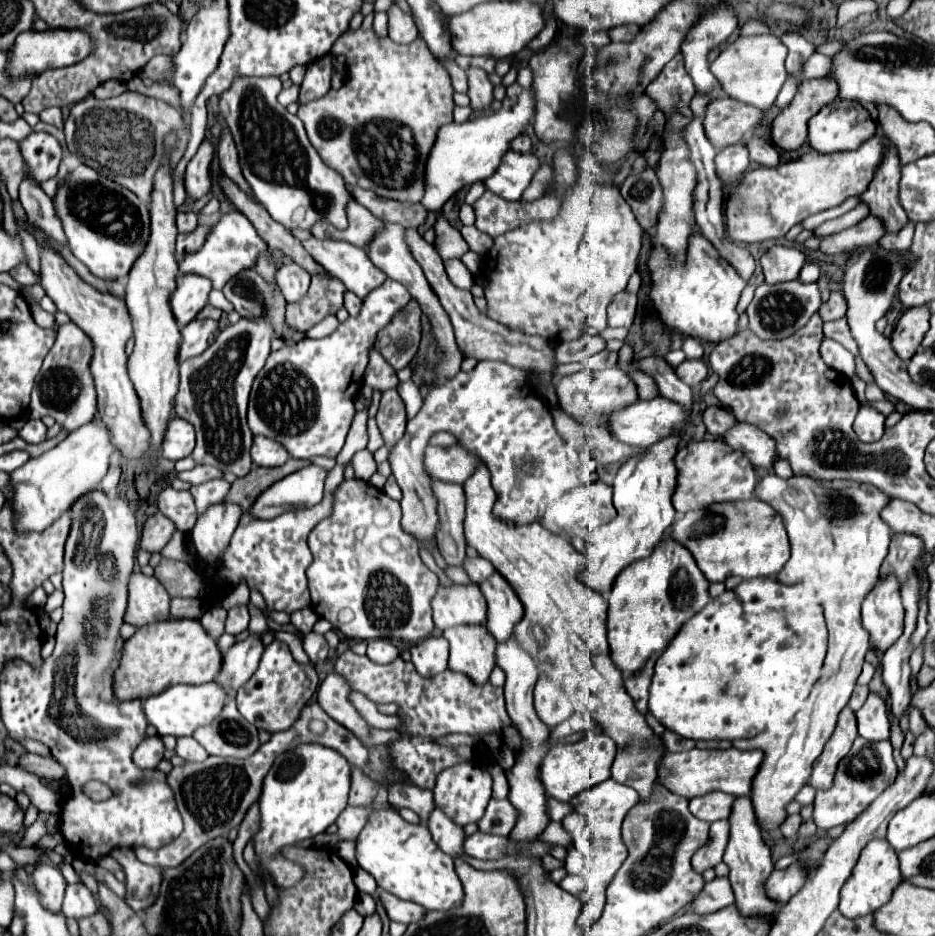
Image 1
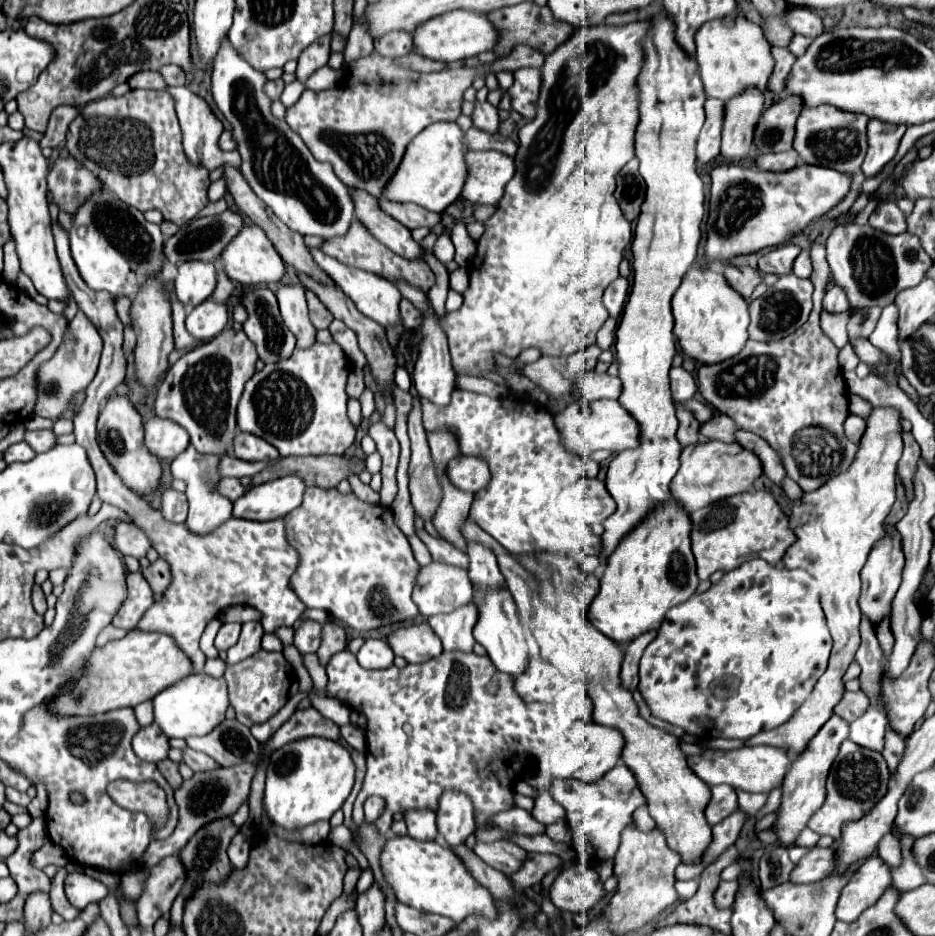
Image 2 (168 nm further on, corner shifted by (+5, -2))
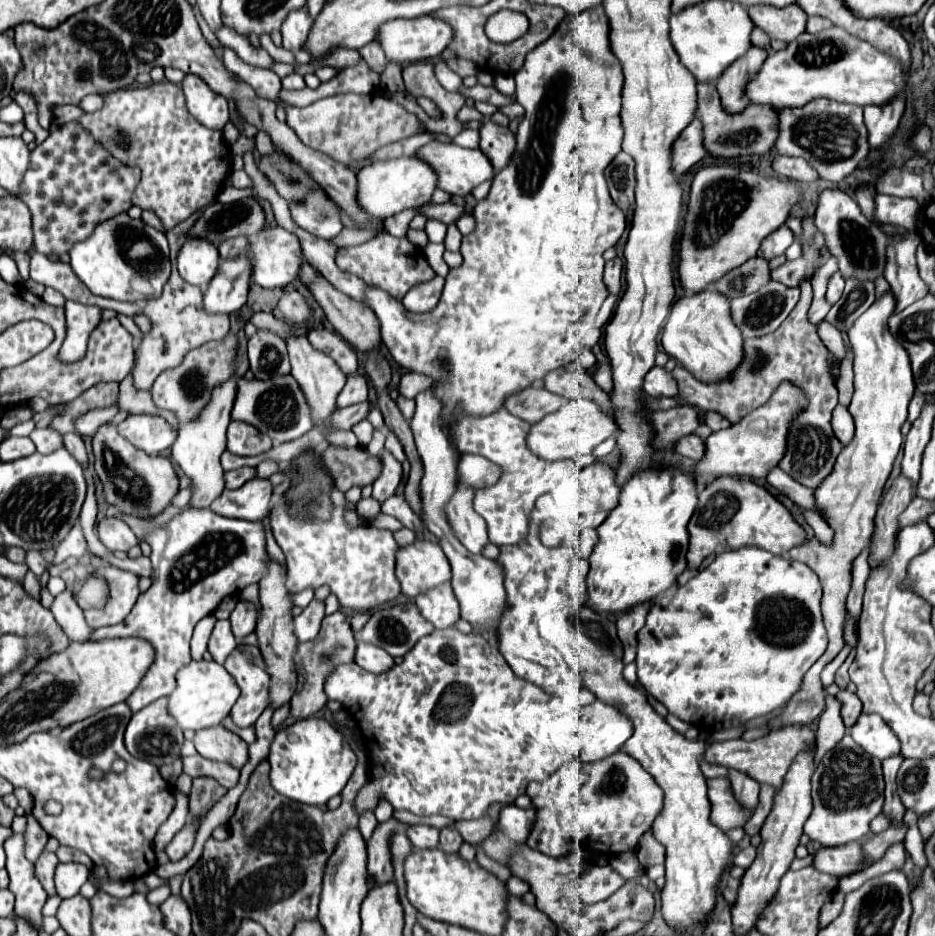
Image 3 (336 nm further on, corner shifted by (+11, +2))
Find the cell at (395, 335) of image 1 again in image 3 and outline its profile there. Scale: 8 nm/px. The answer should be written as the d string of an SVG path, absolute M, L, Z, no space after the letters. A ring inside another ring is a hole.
M434 276L432 280L420 282L412 290L408 290L408 294L404 296L402 304L412 312L432 310L440 300L442 288L444 288L444 278L442 276Z

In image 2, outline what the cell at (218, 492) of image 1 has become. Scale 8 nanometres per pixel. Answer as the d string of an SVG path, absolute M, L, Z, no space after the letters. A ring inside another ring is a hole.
M222 478L222 480L218 482L218 492L234 502L234 500L238 500L246 490L244 490L244 486L238 482L238 478Z

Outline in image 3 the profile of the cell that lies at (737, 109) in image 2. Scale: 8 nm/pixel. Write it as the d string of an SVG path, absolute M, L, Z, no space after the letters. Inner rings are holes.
M750 46L750 50L744 56L740 56L720 74L716 88L718 88L718 94L720 94L726 110L742 112L748 106L746 96L742 94L742 90L746 88L746 78L750 78L750 74L754 74L754 70L758 70L758 66L762 66L766 56L768 56L768 52L764 48Z

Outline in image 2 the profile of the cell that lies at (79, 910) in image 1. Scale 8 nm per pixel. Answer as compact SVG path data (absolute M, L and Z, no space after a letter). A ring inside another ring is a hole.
M68 874L64 880L64 890L70 904L78 910L84 910L90 902L100 902L108 894L108 888L100 880L86 874Z

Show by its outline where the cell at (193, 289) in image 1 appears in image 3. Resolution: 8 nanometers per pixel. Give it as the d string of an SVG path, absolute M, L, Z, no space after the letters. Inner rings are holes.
M188 238L178 254L178 272L194 286L206 286L220 264L218 248L206 238Z

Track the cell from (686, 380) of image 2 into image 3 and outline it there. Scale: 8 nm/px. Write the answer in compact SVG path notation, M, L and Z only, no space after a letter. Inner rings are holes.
M654 366L644 378L644 392L652 398L658 398L658 396L674 398L676 390L678 386L674 386L674 378L670 378L670 372L666 372L660 366Z

